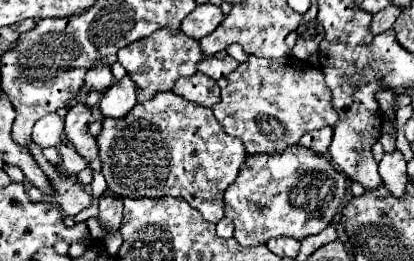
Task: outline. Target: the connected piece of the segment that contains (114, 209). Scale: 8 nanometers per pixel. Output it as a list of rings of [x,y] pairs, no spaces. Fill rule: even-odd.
[[[102,196],[100,198],[100,222],[108,232],[118,232],[122,222],[122,200],[118,196]]]

